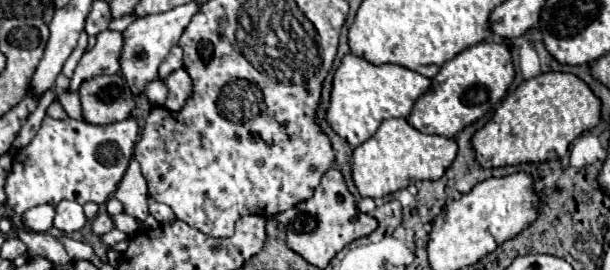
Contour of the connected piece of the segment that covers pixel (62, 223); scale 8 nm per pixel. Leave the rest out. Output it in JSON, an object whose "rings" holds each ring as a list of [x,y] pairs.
{"rings":[[[60,201],[56,205],[56,217],[54,217],[54,227],[64,231],[64,233],[72,233],[82,229],[86,223],[82,205],[74,203],[74,201]]]}

